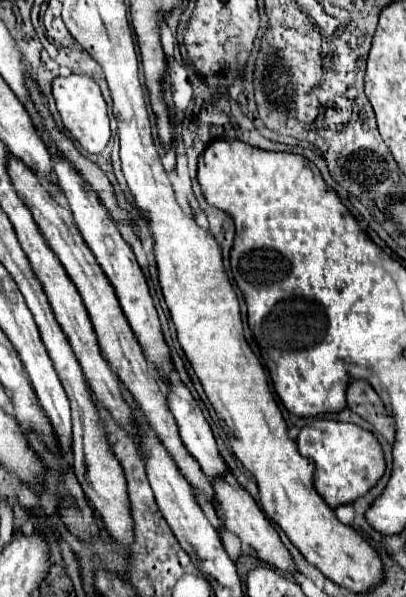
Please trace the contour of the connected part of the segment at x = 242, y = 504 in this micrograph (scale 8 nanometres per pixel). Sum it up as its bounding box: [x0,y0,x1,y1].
[211,476,295,572]

